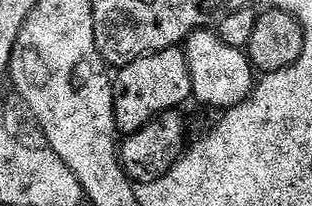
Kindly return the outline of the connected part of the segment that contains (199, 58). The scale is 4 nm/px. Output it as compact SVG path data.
M196 31L187 38L185 52L191 76L191 96L211 109L226 111L251 96L257 84L257 73L244 50L220 39L215 31Z

